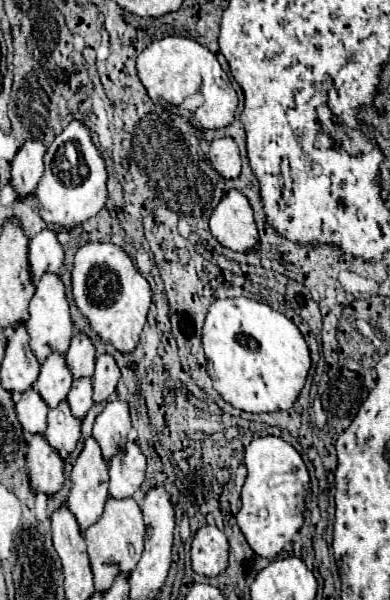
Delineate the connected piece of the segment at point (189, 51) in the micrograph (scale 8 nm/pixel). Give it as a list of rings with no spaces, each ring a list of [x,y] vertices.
[[[165,36],[161,40],[155,40],[137,56],[137,72],[143,86],[147,88],[149,98],[155,104],[171,104],[181,108],[183,100],[199,90],[203,100],[195,110],[189,112],[191,124],[203,130],[215,130],[233,122],[237,94],[229,82],[227,72],[217,62],[215,54],[199,42],[187,42],[187,38],[183,36]]]

